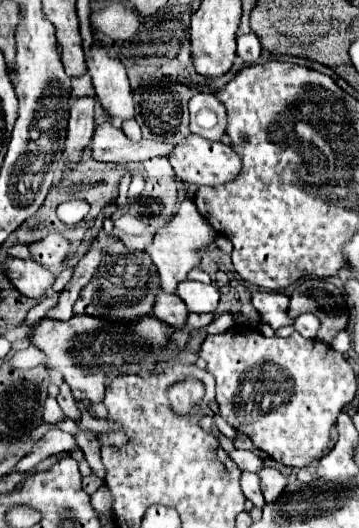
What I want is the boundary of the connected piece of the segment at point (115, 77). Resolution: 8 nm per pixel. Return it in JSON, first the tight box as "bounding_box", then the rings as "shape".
{"bounding_box":[86,41,134,123],"shape":[[[94,41],[92,51],[86,55],[86,65],[94,81],[96,99],[110,119],[114,123],[134,119],[134,101],[124,65],[118,59],[108,57],[98,41]]]}

